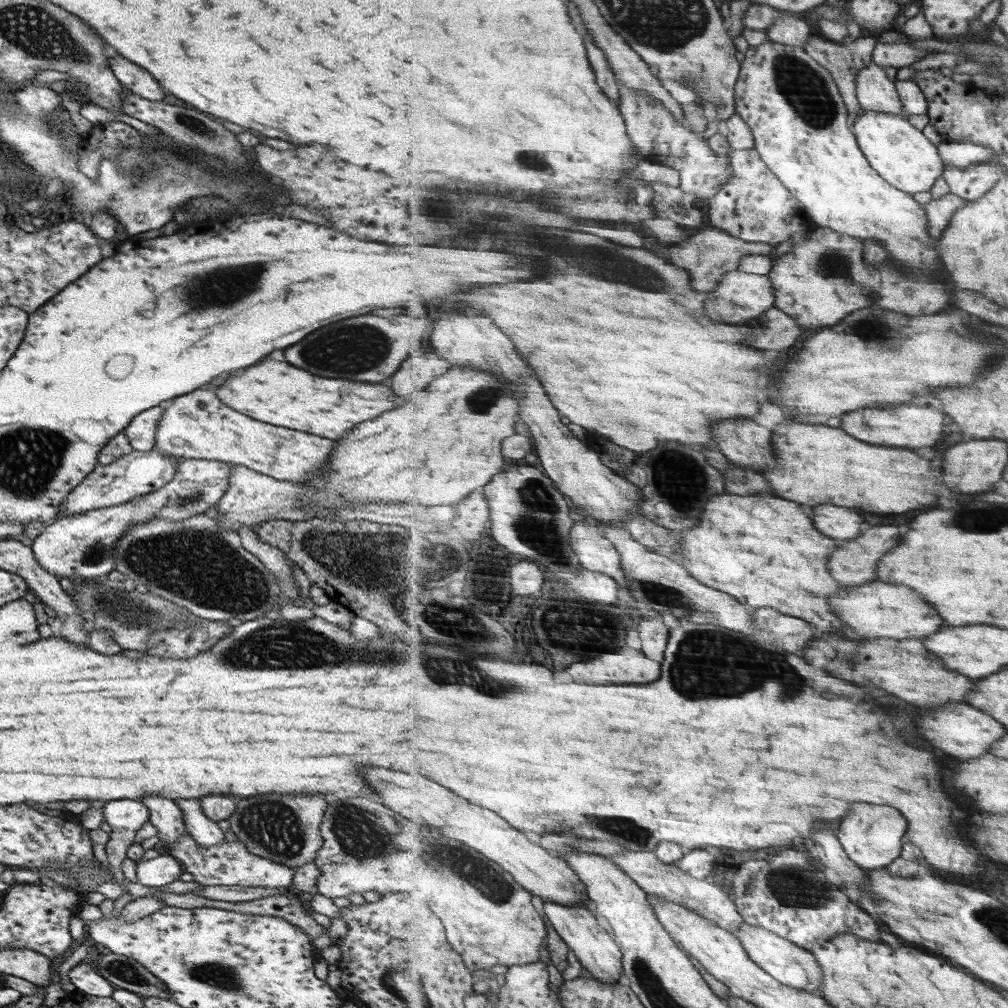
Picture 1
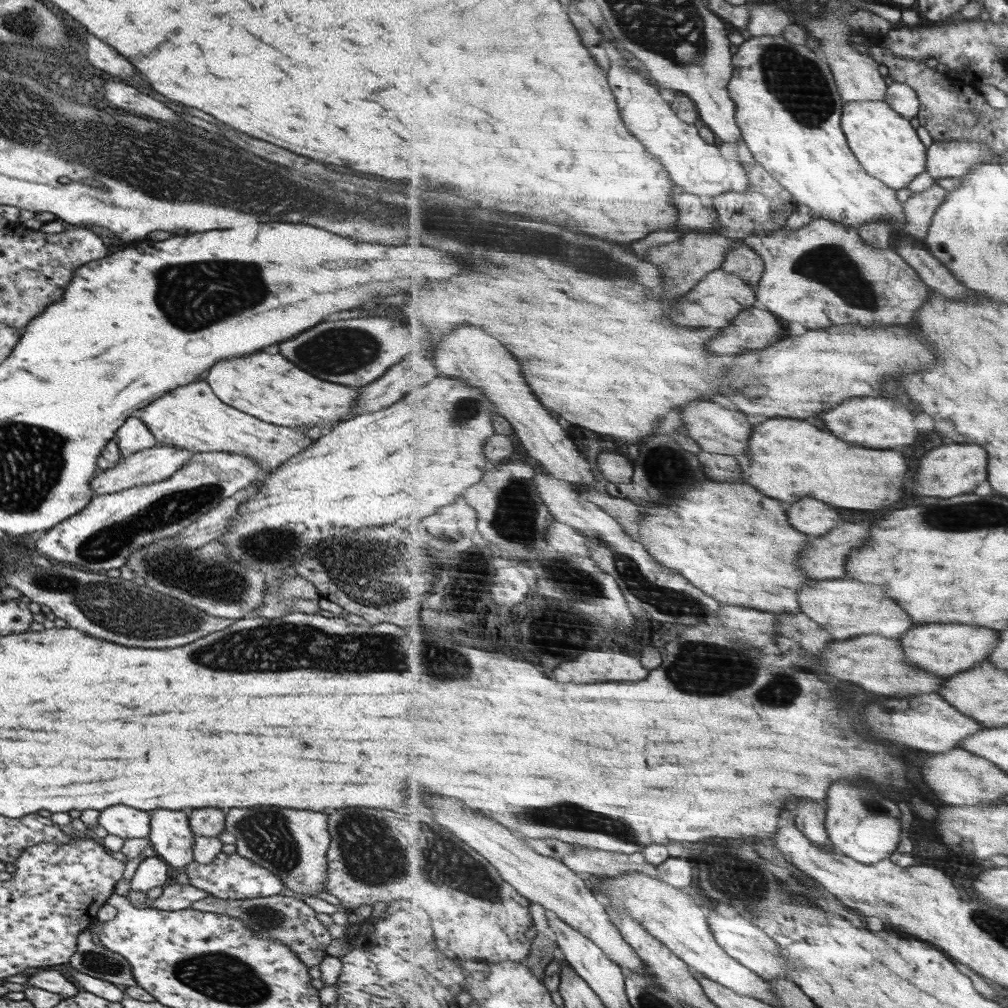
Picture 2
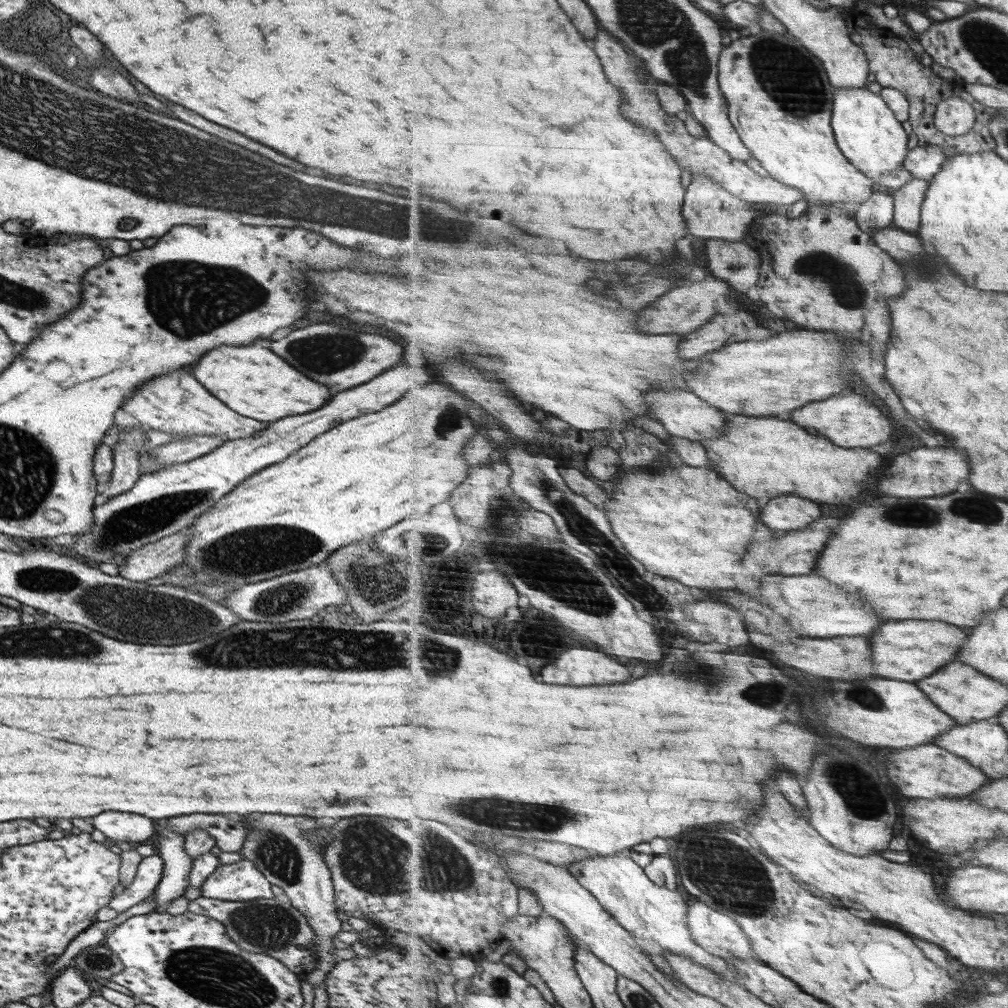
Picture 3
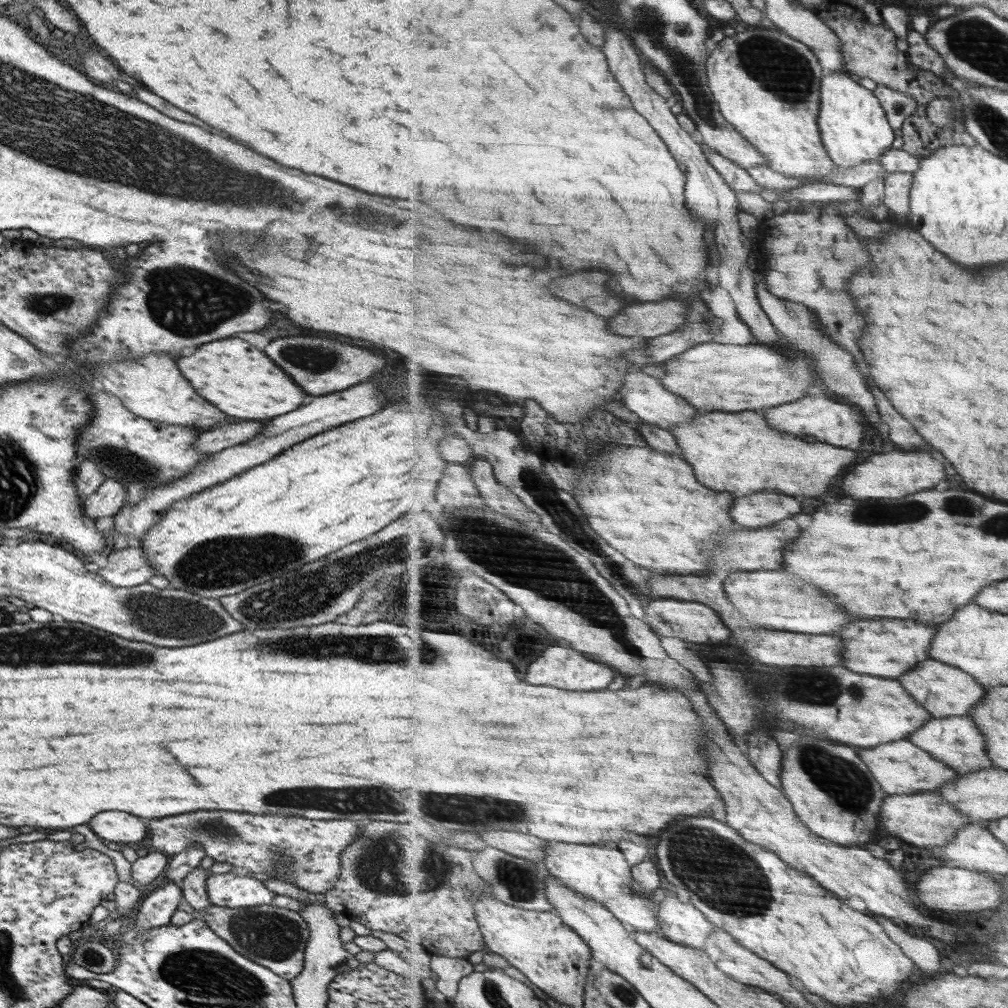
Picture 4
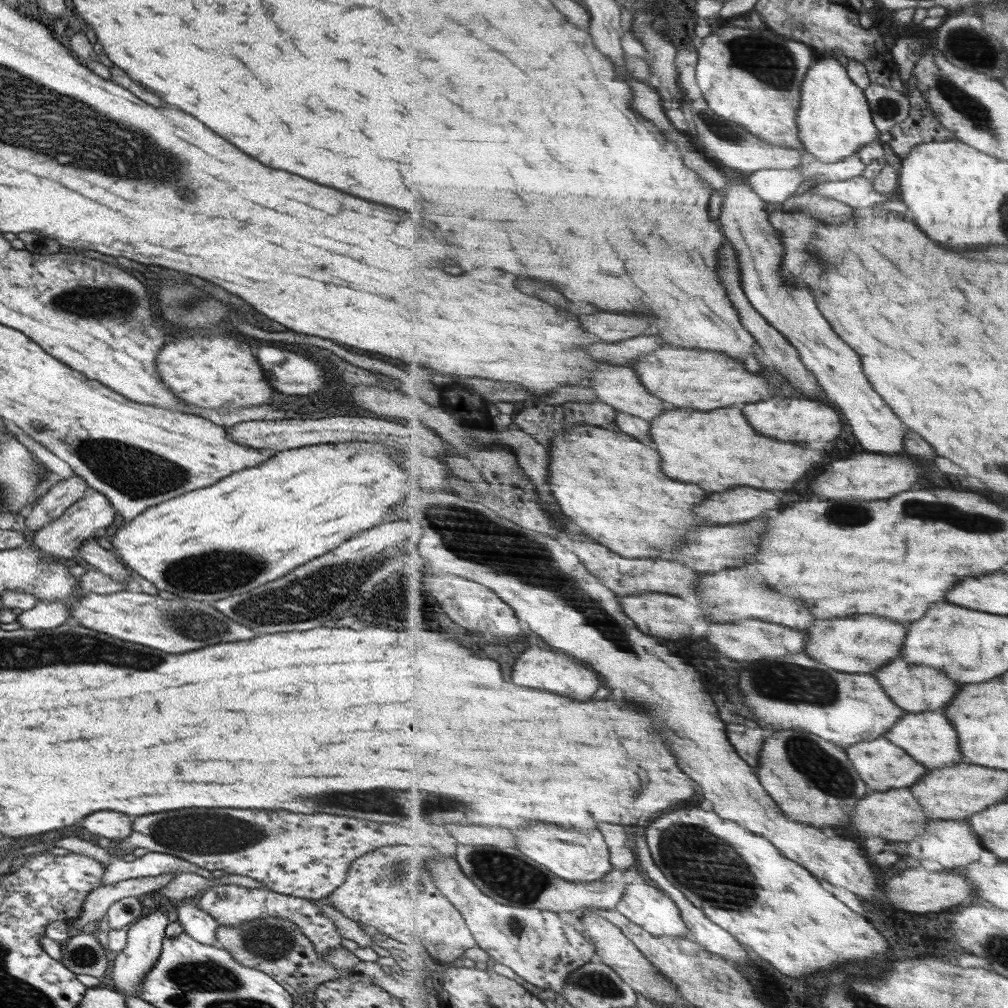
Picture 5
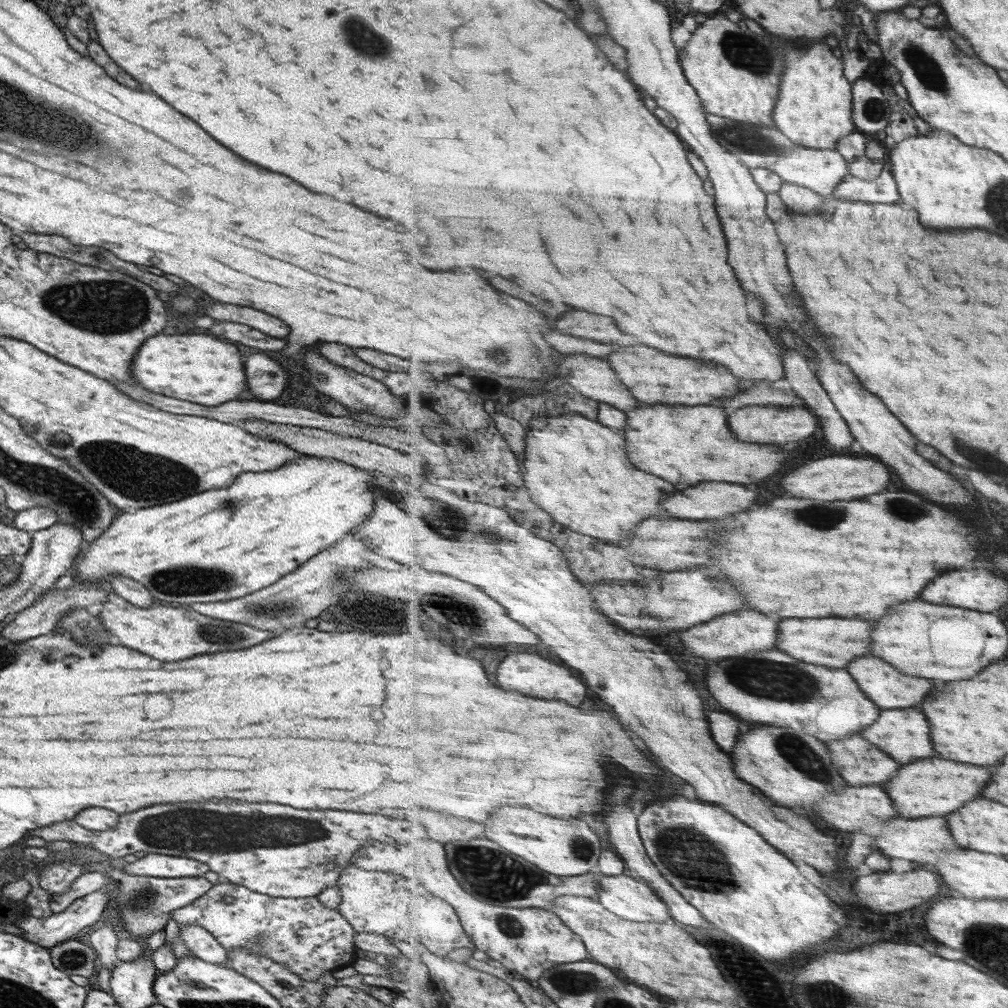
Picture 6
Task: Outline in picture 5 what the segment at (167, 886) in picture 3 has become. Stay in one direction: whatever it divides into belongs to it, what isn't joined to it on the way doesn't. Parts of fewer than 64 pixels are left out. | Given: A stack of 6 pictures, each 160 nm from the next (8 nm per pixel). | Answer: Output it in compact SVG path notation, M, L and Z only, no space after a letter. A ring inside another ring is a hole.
M150 905L150 911L146 915L137 920L133 926L125 929L125 948L119 953L113 954L115 960L113 968L111 968L111 978L114 982L114 987L124 992L124 996L138 996L140 978L143 978L146 970L149 970L153 963L155 963L155 960L159 958L164 931L169 924L169 916L165 908L158 905Z

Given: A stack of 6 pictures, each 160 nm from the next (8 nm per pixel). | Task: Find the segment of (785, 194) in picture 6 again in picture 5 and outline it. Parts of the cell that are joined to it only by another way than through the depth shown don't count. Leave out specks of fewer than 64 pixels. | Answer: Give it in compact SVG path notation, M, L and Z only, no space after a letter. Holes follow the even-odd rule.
M806 191L799 196L793 195L782 206L787 212L811 214L816 221L821 218L831 224L841 224L851 220L851 212L854 212L853 207L812 191Z

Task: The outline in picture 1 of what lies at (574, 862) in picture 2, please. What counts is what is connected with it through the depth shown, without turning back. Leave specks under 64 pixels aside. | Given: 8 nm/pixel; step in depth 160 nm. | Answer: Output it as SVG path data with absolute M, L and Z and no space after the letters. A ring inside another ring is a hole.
M625 851L610 856L648 895L665 897L667 901L676 903L715 922L719 927L735 933L741 925L747 924L727 889L709 879L695 878L692 874L679 868L676 864L665 864L655 851Z

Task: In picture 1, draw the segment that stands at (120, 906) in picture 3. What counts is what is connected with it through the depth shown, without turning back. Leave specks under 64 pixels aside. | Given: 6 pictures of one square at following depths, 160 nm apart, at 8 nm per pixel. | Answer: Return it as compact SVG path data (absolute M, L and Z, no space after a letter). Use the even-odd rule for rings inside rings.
M164 854L137 863L135 869L137 882L145 887L163 887L179 879L182 872L180 863Z

